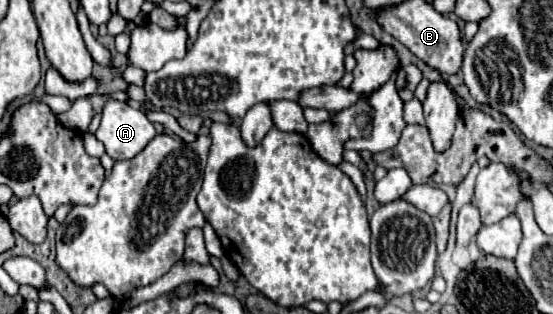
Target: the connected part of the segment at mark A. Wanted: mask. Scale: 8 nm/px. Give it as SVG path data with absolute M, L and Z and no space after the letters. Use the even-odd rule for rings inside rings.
M109 100L101 114L97 140L113 160L129 160L137 156L155 136L155 126L149 118L125 102Z

